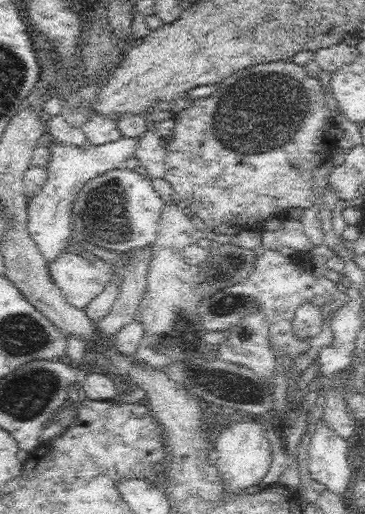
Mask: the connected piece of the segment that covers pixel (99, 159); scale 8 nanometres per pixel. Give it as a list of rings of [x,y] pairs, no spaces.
[[[121,136],[112,142],[101,145],[85,143],[82,146],[67,144],[65,142],[52,143],[50,147],[50,160],[46,171],[49,178],[41,193],[28,200],[27,231],[33,242],[41,250],[48,262],[55,261],[68,247],[73,230],[72,205],[81,189],[94,178],[106,171],[122,167],[124,162],[135,155],[137,138]]]

